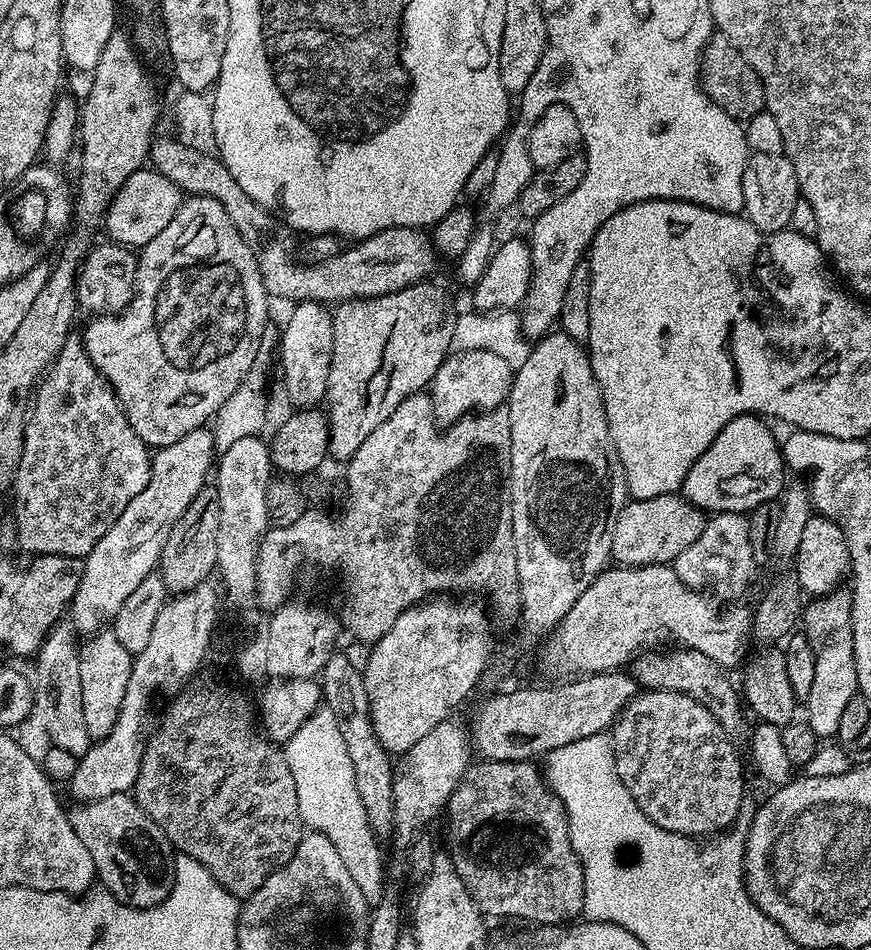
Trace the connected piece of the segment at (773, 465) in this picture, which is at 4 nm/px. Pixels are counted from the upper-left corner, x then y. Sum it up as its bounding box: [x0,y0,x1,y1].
[682,416,786,514]

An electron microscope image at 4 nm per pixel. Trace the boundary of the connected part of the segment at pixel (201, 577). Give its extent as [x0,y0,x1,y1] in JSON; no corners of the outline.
[158,486,218,594]

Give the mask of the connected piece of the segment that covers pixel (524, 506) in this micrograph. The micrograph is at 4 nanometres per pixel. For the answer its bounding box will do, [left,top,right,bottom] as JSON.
[506,330,630,640]

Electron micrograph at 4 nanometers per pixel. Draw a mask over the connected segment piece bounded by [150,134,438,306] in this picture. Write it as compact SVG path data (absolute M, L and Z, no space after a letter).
M172 134L157 135L151 145L150 164L184 194L209 196L225 207L227 214L230 214L230 222L234 222L238 234L242 234L246 246L250 246L258 262L258 270L269 297L276 299L277 296L280 300L291 302L318 300L325 306L335 306L346 300L365 300L409 288L411 284L427 281L431 277L428 275L436 268L438 253L429 233L419 228L387 228L348 246L352 248L345 247L321 265L305 266L299 259L292 260L292 251L295 253L298 248L293 229L277 219L269 209L255 204L246 190L234 182L234 174L226 170L219 155L202 154L193 147L184 146Z

